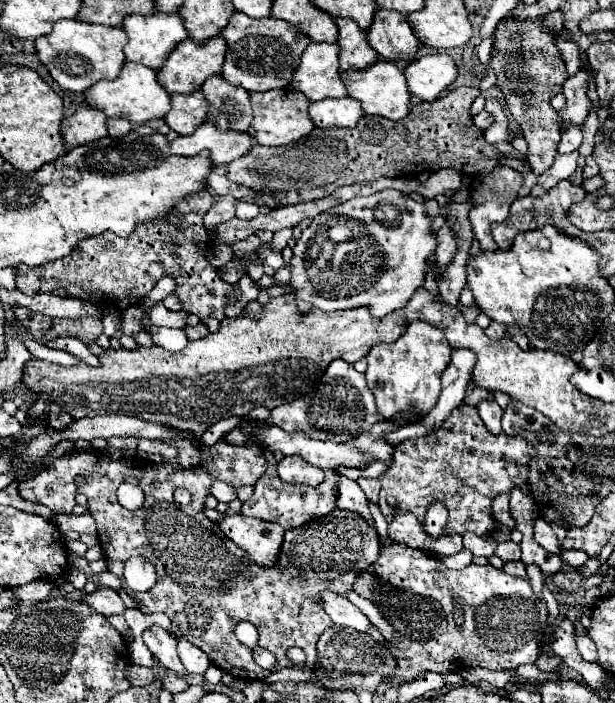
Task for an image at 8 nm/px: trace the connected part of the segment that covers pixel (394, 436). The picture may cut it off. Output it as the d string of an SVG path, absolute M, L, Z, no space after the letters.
M452 350L452 360L442 374L442 394L434 410L428 416L424 416L420 422L390 432L388 442L396 446L408 438L426 436L434 432L450 416L450 412L462 404L466 386L472 378L474 364L476 364L476 356L470 350Z

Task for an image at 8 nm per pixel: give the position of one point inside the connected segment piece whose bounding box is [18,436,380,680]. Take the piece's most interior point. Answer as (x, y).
(206, 585)

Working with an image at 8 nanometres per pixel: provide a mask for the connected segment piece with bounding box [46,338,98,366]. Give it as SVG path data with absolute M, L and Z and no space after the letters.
M62 338L62 340L48 341L46 344L48 348L54 348L54 350L64 350L76 358L80 358L84 364L90 364L90 366L96 366L96 356L88 350L88 346L76 338Z

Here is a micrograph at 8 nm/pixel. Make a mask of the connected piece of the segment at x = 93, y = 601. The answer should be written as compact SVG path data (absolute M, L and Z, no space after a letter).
M98 586L92 594L82 592L82 602L92 606L92 610L96 610L98 614L106 614L106 616L124 614L124 610L126 610L118 592L114 592L110 588L104 588L104 586Z

